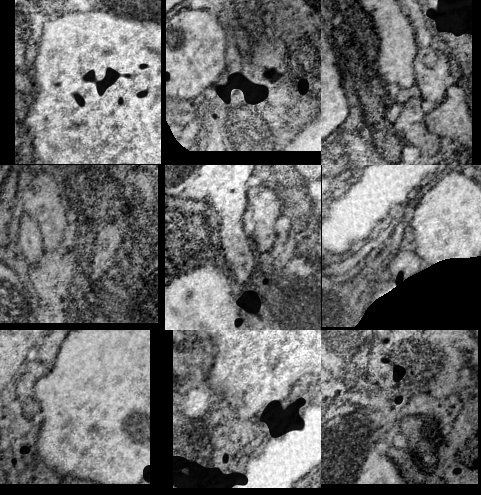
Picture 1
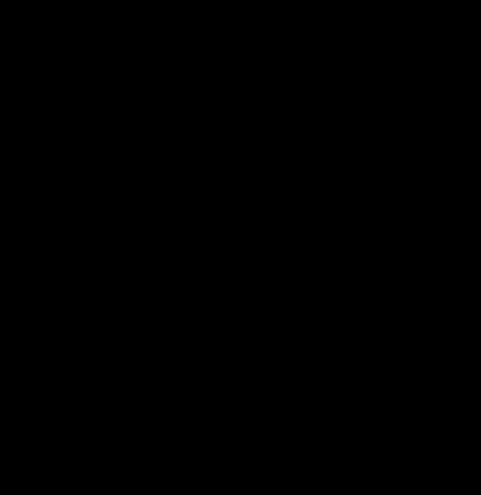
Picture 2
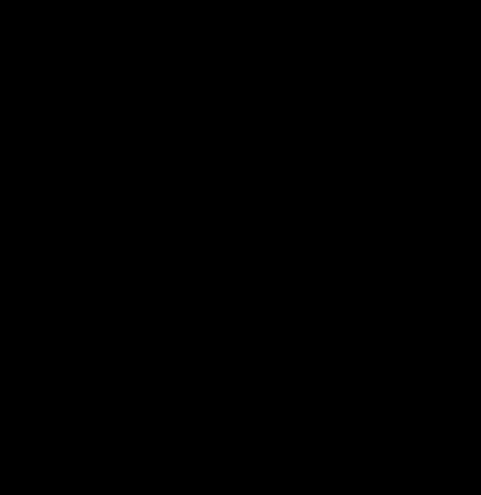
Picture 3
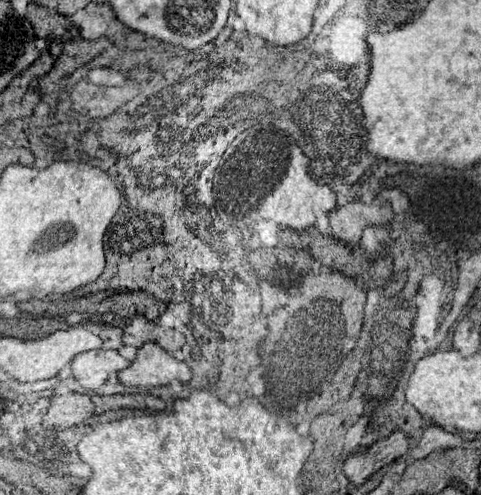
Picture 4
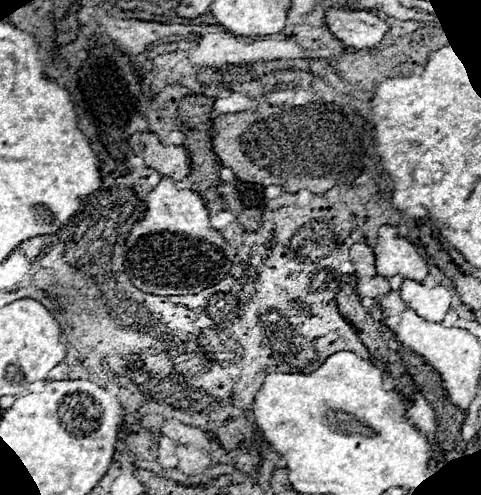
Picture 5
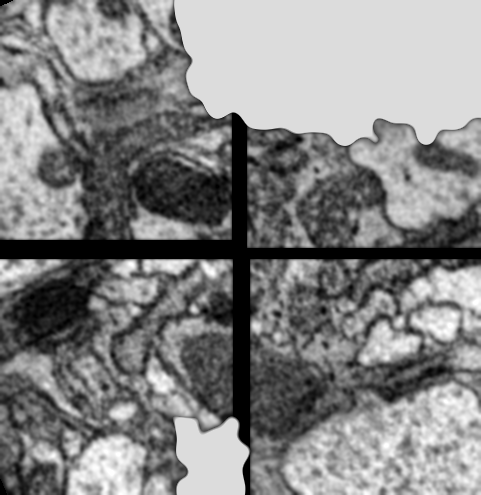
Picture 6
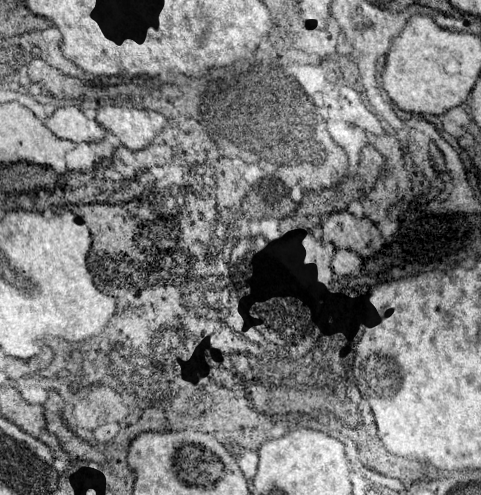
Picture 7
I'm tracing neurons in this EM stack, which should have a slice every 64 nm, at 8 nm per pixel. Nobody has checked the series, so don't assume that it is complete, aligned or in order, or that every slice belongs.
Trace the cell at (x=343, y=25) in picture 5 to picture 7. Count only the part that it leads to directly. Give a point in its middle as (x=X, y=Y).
(x=313, y=4)

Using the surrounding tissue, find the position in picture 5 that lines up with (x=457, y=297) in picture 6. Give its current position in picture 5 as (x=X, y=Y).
(x=436, y=329)

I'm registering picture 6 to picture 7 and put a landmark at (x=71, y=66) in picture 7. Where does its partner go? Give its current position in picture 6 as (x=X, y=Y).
(x=464, y=382)

